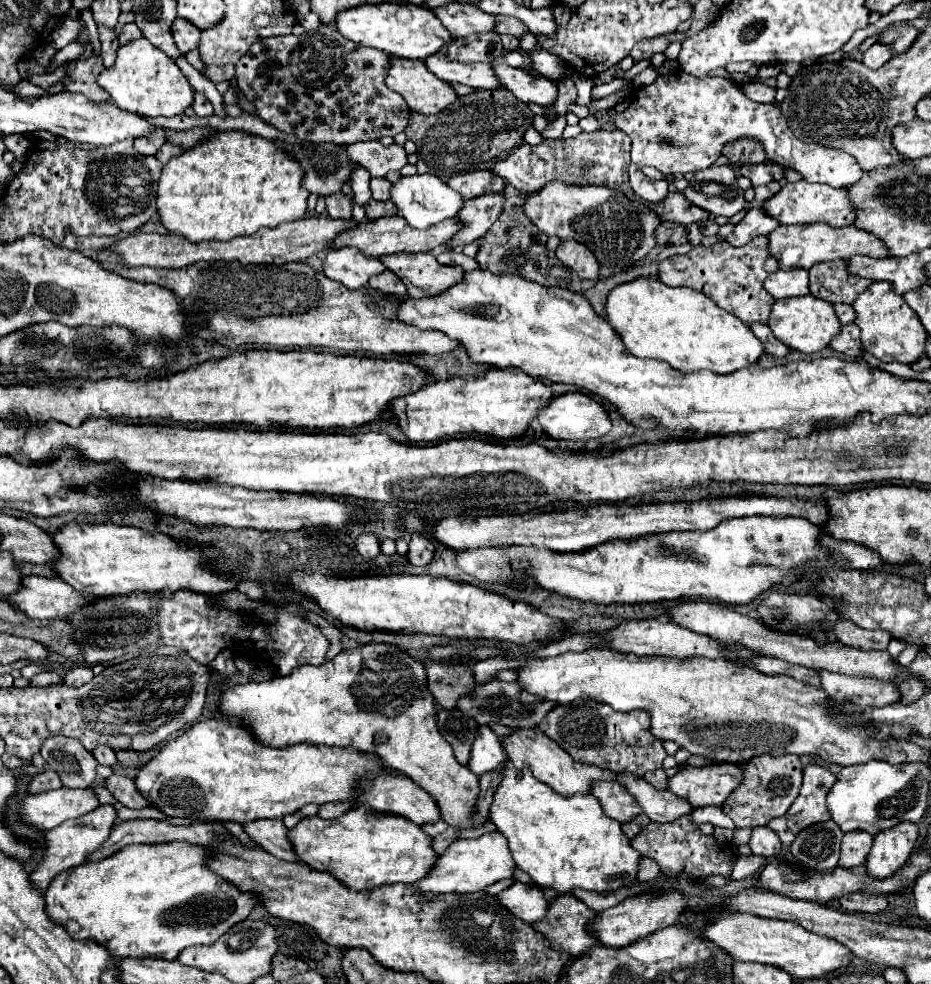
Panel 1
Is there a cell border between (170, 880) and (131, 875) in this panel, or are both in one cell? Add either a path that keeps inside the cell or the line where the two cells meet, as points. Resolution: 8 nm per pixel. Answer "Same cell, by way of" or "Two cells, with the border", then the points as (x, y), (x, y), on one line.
Same cell, by way of (151, 885)

